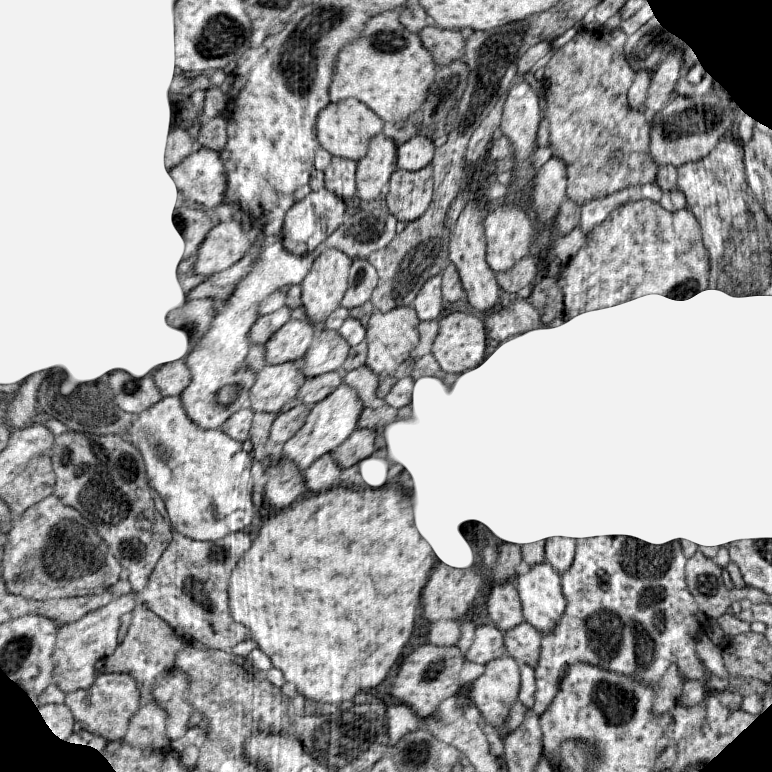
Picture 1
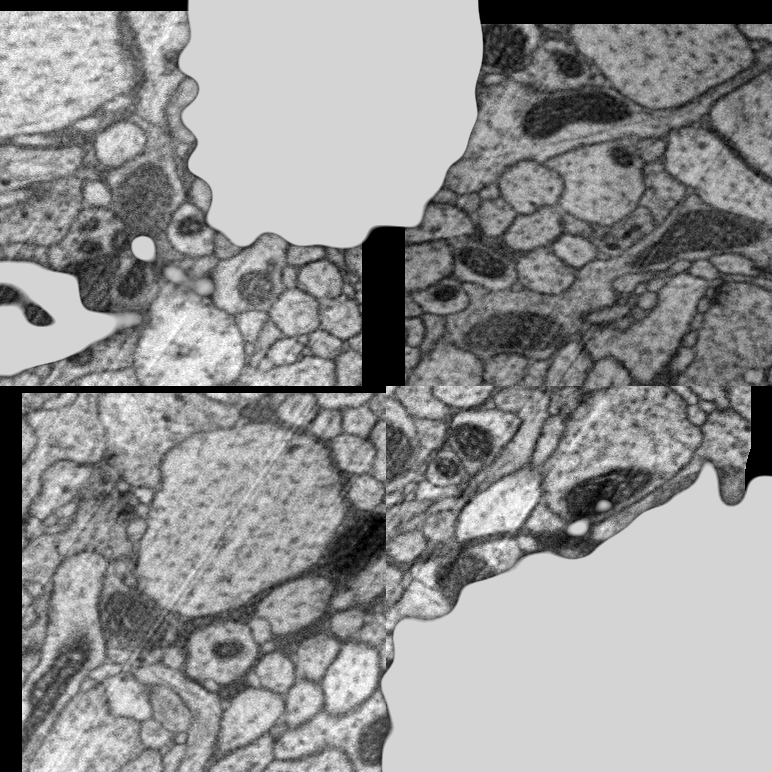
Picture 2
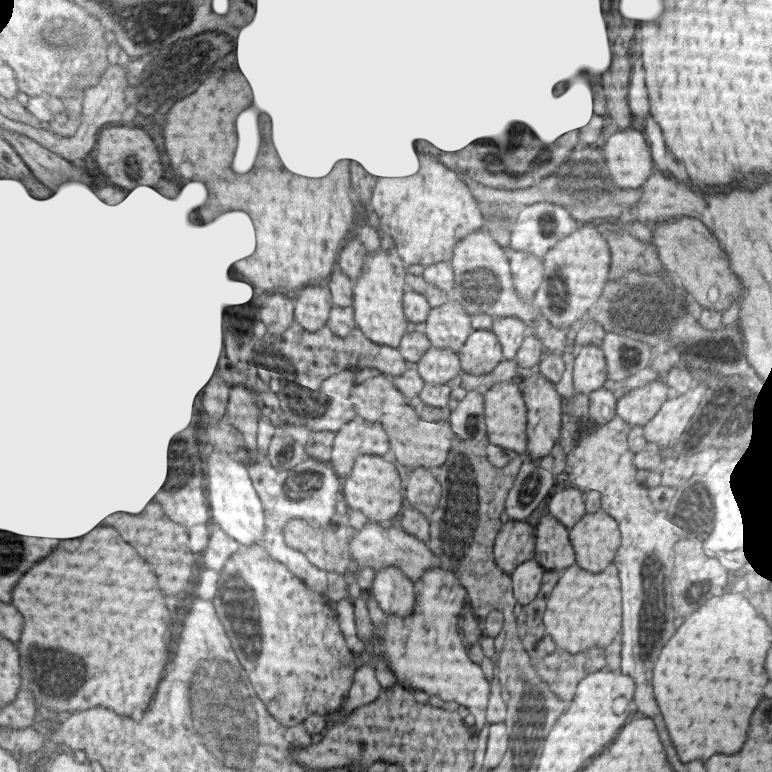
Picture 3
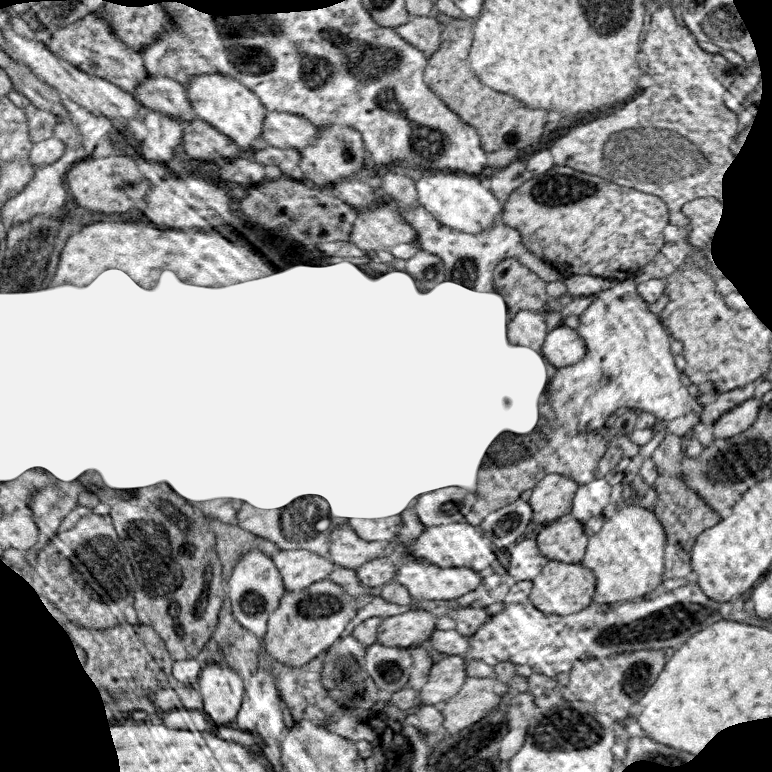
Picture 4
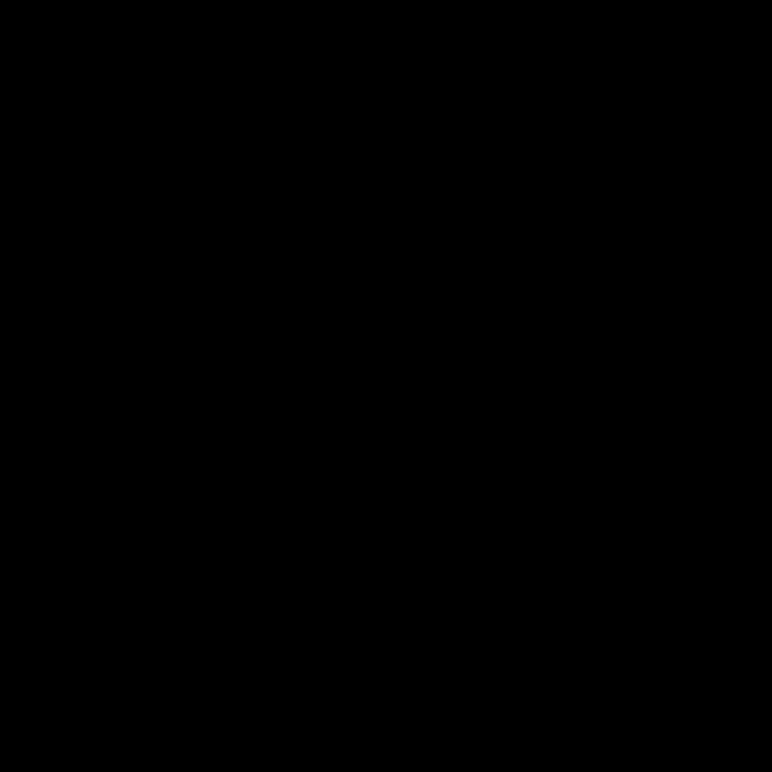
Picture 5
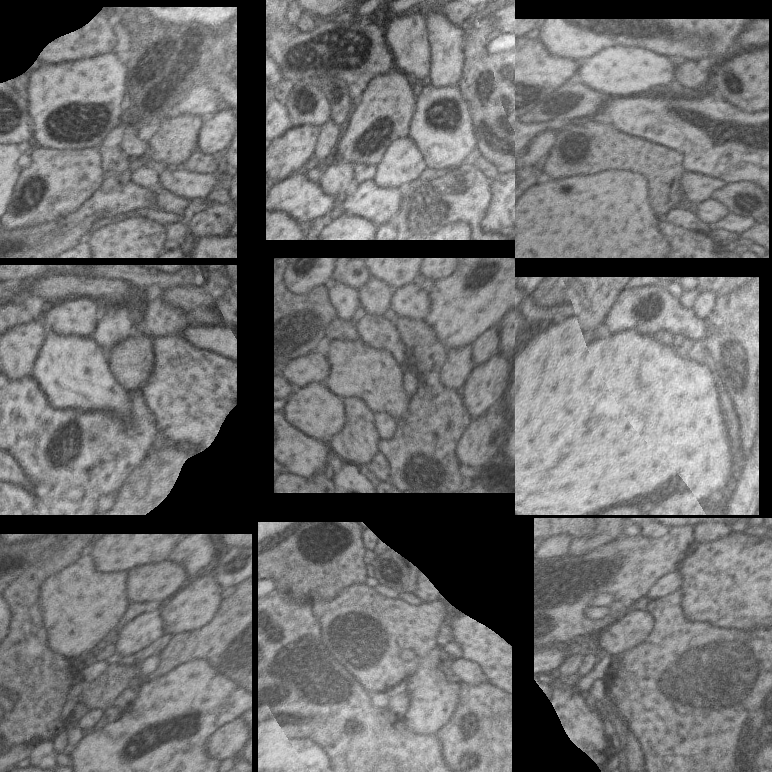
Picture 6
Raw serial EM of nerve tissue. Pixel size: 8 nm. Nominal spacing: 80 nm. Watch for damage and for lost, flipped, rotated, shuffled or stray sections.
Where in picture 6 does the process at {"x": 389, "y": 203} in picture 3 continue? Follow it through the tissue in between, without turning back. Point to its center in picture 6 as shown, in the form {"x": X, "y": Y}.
{"x": 276, "y": 755}

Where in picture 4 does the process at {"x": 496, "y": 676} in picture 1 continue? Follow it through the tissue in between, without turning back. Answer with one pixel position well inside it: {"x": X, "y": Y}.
{"x": 102, "y": 98}

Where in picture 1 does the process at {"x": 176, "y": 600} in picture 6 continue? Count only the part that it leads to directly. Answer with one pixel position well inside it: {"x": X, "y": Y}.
{"x": 406, "y": 195}

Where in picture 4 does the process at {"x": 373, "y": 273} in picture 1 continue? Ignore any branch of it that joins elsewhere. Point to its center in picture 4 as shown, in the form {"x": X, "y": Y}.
{"x": 448, "y": 505}

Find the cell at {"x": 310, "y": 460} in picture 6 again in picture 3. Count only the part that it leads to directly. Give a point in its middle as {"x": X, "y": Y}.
{"x": 375, "y": 545}

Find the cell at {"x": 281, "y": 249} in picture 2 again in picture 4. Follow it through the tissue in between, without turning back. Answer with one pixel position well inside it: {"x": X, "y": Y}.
{"x": 297, "y": 515}

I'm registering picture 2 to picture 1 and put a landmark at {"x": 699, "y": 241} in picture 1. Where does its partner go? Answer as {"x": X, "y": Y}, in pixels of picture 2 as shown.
{"x": 692, "y": 453}

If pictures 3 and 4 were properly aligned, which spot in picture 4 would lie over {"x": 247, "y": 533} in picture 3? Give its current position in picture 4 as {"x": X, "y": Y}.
{"x": 499, "y": 216}

